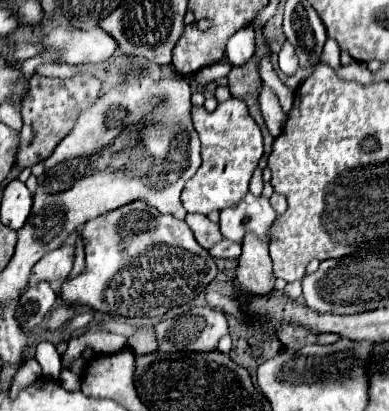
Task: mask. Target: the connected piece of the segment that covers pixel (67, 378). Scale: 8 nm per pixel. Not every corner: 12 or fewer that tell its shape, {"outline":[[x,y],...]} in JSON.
{"outline":[[64,368],[60,384],[66,390],[80,390],[80,376]]}

